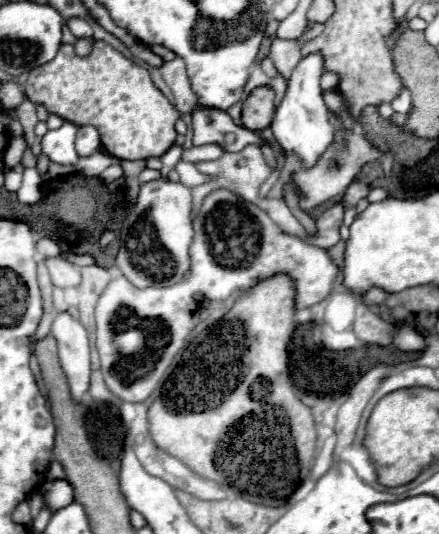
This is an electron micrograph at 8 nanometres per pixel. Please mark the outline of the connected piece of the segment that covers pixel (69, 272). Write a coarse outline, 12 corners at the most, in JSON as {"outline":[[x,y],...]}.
{"outline":[[54,258],[50,264],[52,284],[58,288],[78,286],[80,270]]}

